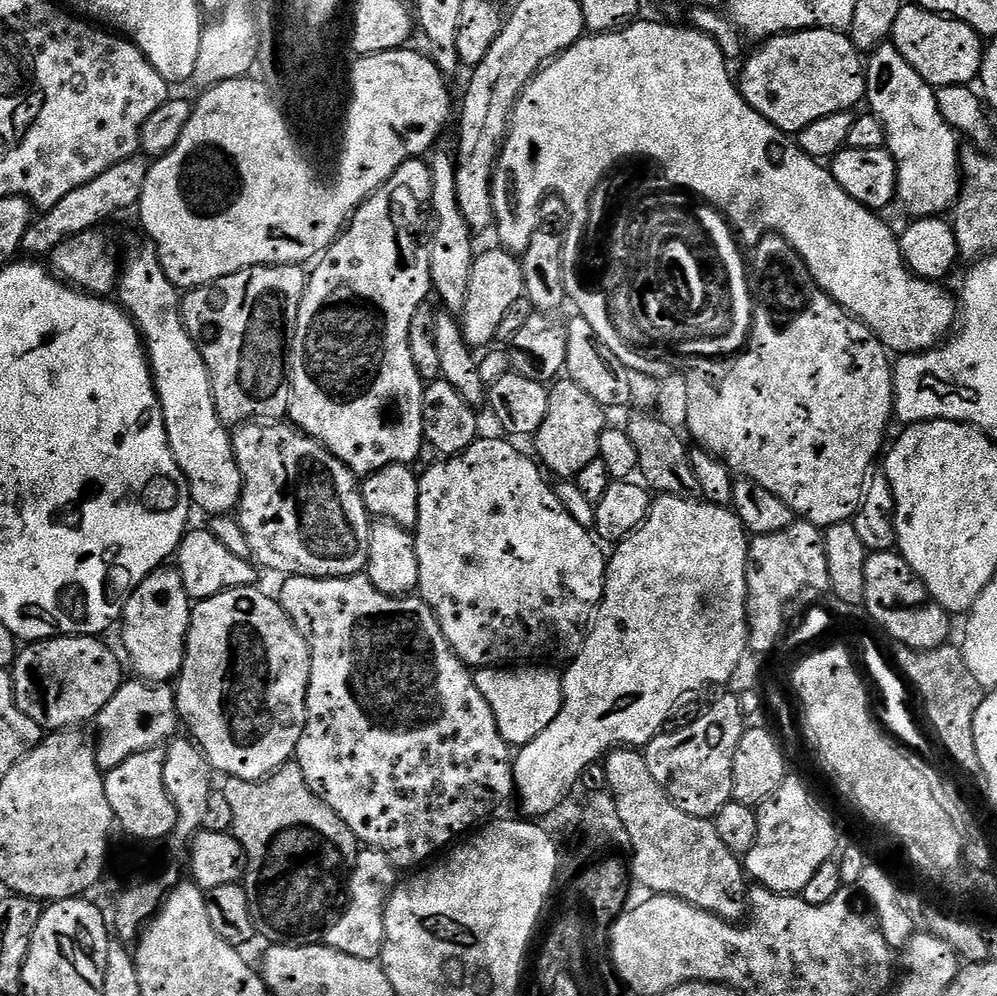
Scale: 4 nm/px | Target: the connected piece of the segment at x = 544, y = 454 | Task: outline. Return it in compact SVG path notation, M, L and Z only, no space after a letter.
M567 378L557 379L548 388L546 418L534 437L539 463L556 478L575 478L587 463L594 462L600 455L600 439L606 427L604 416L605 409L594 402L582 386Z

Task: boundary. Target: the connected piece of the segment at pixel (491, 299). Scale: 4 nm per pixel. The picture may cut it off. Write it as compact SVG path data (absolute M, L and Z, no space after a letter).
M495 247L489 252L482 253L481 256L479 253L472 261L470 290L466 294L466 306L462 313L464 337L468 345L476 350L483 349L488 346L483 344L493 343L496 340L498 325L502 322L506 310L510 310L510 306L518 302L518 298L525 296L520 260L503 247Z

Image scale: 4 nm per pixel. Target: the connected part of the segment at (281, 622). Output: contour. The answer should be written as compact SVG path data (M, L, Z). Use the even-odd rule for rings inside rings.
M259 587L231 588L225 592L219 592L199 601L193 607L192 621L188 627L188 645L184 647L184 664L180 668L178 683L175 685L176 711L179 719L189 728L191 739L202 749L208 758L208 763L213 769L225 772L225 777L233 780L262 780L266 776L277 772L283 764L289 763L296 755L296 747L302 738L302 730L306 722L306 698L308 697L308 683L310 682L310 650L308 644L302 638L302 634L294 626L294 622L284 613L284 607L279 599L267 596L259 592Z

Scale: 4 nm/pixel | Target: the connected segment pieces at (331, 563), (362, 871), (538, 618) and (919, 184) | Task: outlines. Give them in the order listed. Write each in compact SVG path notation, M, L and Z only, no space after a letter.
M244 422L232 436L232 449L236 455L236 465L244 479L244 489L240 492L238 505L238 519L242 530L246 534L246 542L250 542L251 559L261 569L269 568L272 572L284 572L289 576L317 576L323 580L333 580L339 576L358 576L367 569L370 554L370 530L372 525L366 506L362 502L360 493L361 481L351 472L343 462L337 458L329 448L319 444L312 436L301 432L299 428L288 422Z
M360 850L356 854L356 864L352 867L352 878L348 882L346 903L336 919L329 924L322 937L323 943L338 950L342 954L350 954L350 958L366 958L379 961L384 951L384 911L388 899L392 897L392 889L398 883L398 869L386 858L386 854L375 850Z
M477 438L460 455L449 456L441 459L437 464L425 467L420 476L420 505L418 506L418 522L414 529L418 570L420 571L418 596L425 604L432 607L438 626L446 642L456 653L456 657L472 670L512 666L517 662L548 662L544 660L570 662L582 650L590 621L600 606L600 599L604 597L606 552L599 548L601 545L597 537L589 529L578 526L574 518L570 518L570 514L564 508L564 503L556 496L555 487L544 481L545 473L541 465L531 455L530 457L523 456L514 445L507 444L507 442L512 442L504 440Z
M885 42L871 53L866 60L866 79L868 91L866 104L869 104L871 115L884 127L884 142L890 153L896 160L896 200L906 211L909 217L940 216L947 213L960 199L962 187L962 169L960 167L961 145L956 145L957 133L942 118L936 101L936 89L927 84L902 58L902 54L891 42Z

